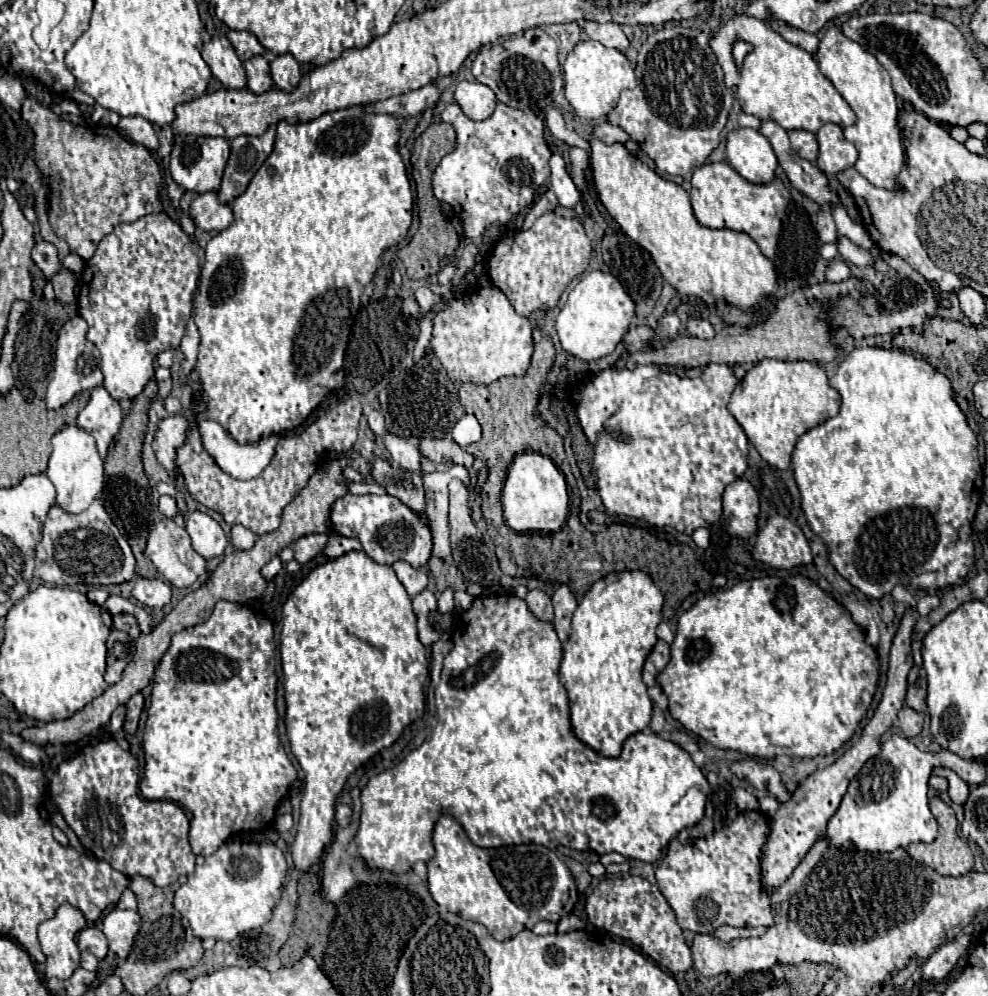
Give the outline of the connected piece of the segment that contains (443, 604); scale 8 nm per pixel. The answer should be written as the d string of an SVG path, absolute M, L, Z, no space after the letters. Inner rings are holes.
M446 590L440 594L438 598L438 610L440 612L452 612L454 610L454 592Z

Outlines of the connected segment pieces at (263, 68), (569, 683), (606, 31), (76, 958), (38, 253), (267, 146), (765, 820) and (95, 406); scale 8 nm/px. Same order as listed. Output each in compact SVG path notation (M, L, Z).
M254 56L244 62L246 76L248 76L248 90L254 94L264 94L272 88L272 76L268 68L268 60L264 56Z
M624 570L610 572L600 578L578 604L572 618L572 634L564 644L564 658L560 664L560 682L568 690L570 700L570 722L574 734L594 748L602 756L618 756L622 750L622 742L634 734L644 730L650 724L652 716L652 700L648 696L648 688L642 682L642 666L654 644L658 642L656 628L662 622L662 606L664 594L656 586L656 582L640 570Z
M584 22L584 32L588 34L588 38L608 46L608 48L616 48L616 50L626 50L628 48L628 38L622 32L620 24L608 22L608 24L598 24L598 22Z
M62 904L56 910L54 918L50 918L38 926L38 940L42 942L42 952L46 954L46 978L56 976L60 980L66 980L80 966L80 950L76 944L76 936L82 928L86 928L86 924L88 922L86 922L84 914L76 906Z
M44 240L36 242L36 246L32 250L32 260L46 274L46 278L50 278L60 268L60 260L58 260L58 252L56 252L54 244L44 242Z
M268 128L262 136L238 136L230 140L232 152L218 190L218 200L222 204L230 204L242 194L242 190L234 188L234 182L240 182L240 186L250 184L252 176L274 148L274 136L274 128Z
M742 810L742 812L732 820L730 826L712 832L708 838L696 838L696 840L690 840L690 842L686 842L686 844L682 844L682 842L678 842L678 840L672 840L672 842L668 844L668 852L666 852L664 860L660 862L660 866L656 868L656 880L658 880L658 888L660 888L662 896L668 900L670 908L674 910L676 920L678 920L678 924L680 924L682 930L692 930L692 932L696 932L696 934L708 934L708 936L712 936L712 934L714 934L720 926L724 926L724 924L736 926L736 928L754 928L754 926L772 926L772 924L774 924L772 892L764 888L762 878L760 878L760 858L764 856L764 842L768 840L768 830L770 830L770 818L768 818L764 812L760 812L760 810L752 810L752 812L750 812L750 810Z
M104 388L92 390L88 406L76 418L76 426L94 436L102 460L106 460L108 456L108 450L120 430L120 424L122 424L120 404L112 402L112 398L108 398L108 392Z

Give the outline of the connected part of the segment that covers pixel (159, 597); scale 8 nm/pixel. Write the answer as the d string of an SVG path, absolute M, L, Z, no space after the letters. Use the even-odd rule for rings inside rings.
M138 578L134 588L132 588L132 596L150 608L162 608L164 604L170 602L170 586L158 578L154 580L146 580L146 578Z

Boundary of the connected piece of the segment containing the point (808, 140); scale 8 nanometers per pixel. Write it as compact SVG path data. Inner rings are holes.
M790 130L790 146L792 150L796 150L796 154L808 162L816 162L818 156L818 142L816 142L816 134L806 132L806 130Z

